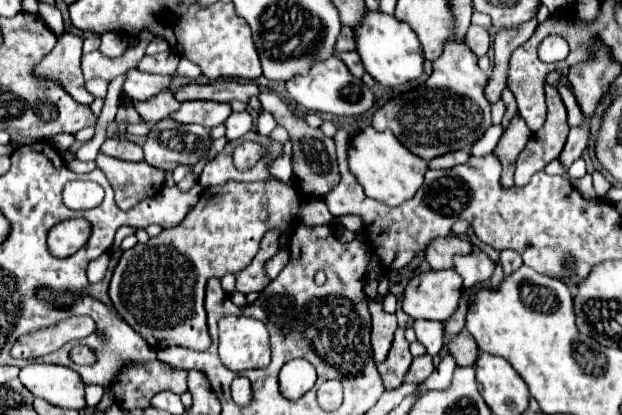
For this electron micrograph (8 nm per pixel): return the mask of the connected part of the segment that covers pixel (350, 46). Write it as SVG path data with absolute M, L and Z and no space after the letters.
M343 25L341 33L337 37L337 53L341 51L355 51L355 39L353 39L353 29Z

